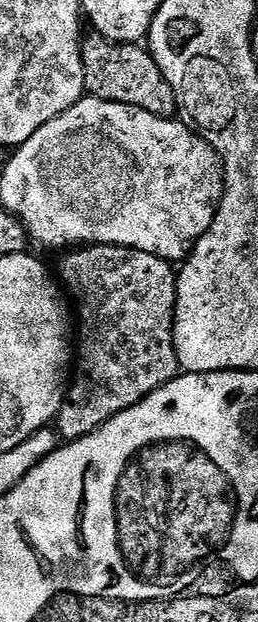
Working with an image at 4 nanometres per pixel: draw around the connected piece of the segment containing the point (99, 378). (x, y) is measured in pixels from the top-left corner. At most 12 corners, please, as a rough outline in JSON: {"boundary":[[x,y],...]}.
{"boundary":[[68,250],[77,316],[63,441],[181,371],[176,268]]}

